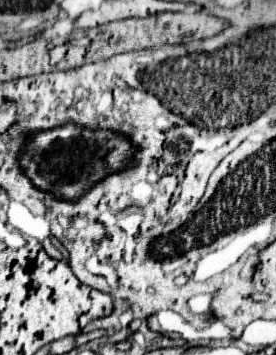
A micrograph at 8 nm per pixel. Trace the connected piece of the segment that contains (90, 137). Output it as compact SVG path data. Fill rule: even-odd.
M65 124L55 130L35 134L23 150L21 166L37 188L73 202L107 174L125 168L133 160L133 154L135 146L123 134L105 130L93 132L75 124Z

